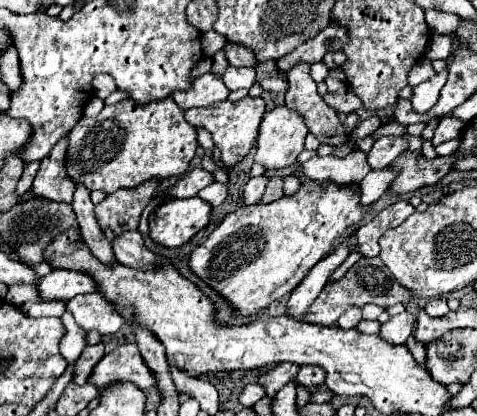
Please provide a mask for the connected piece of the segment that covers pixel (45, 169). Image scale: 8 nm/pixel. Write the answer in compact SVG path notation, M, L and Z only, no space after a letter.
M69 134L63 136L49 156L41 160L39 172L33 182L33 192L39 196L51 198L51 200L61 200L61 202L73 202L73 188L75 182L69 180L67 168L65 168L65 154L67 154L67 144L69 144Z

